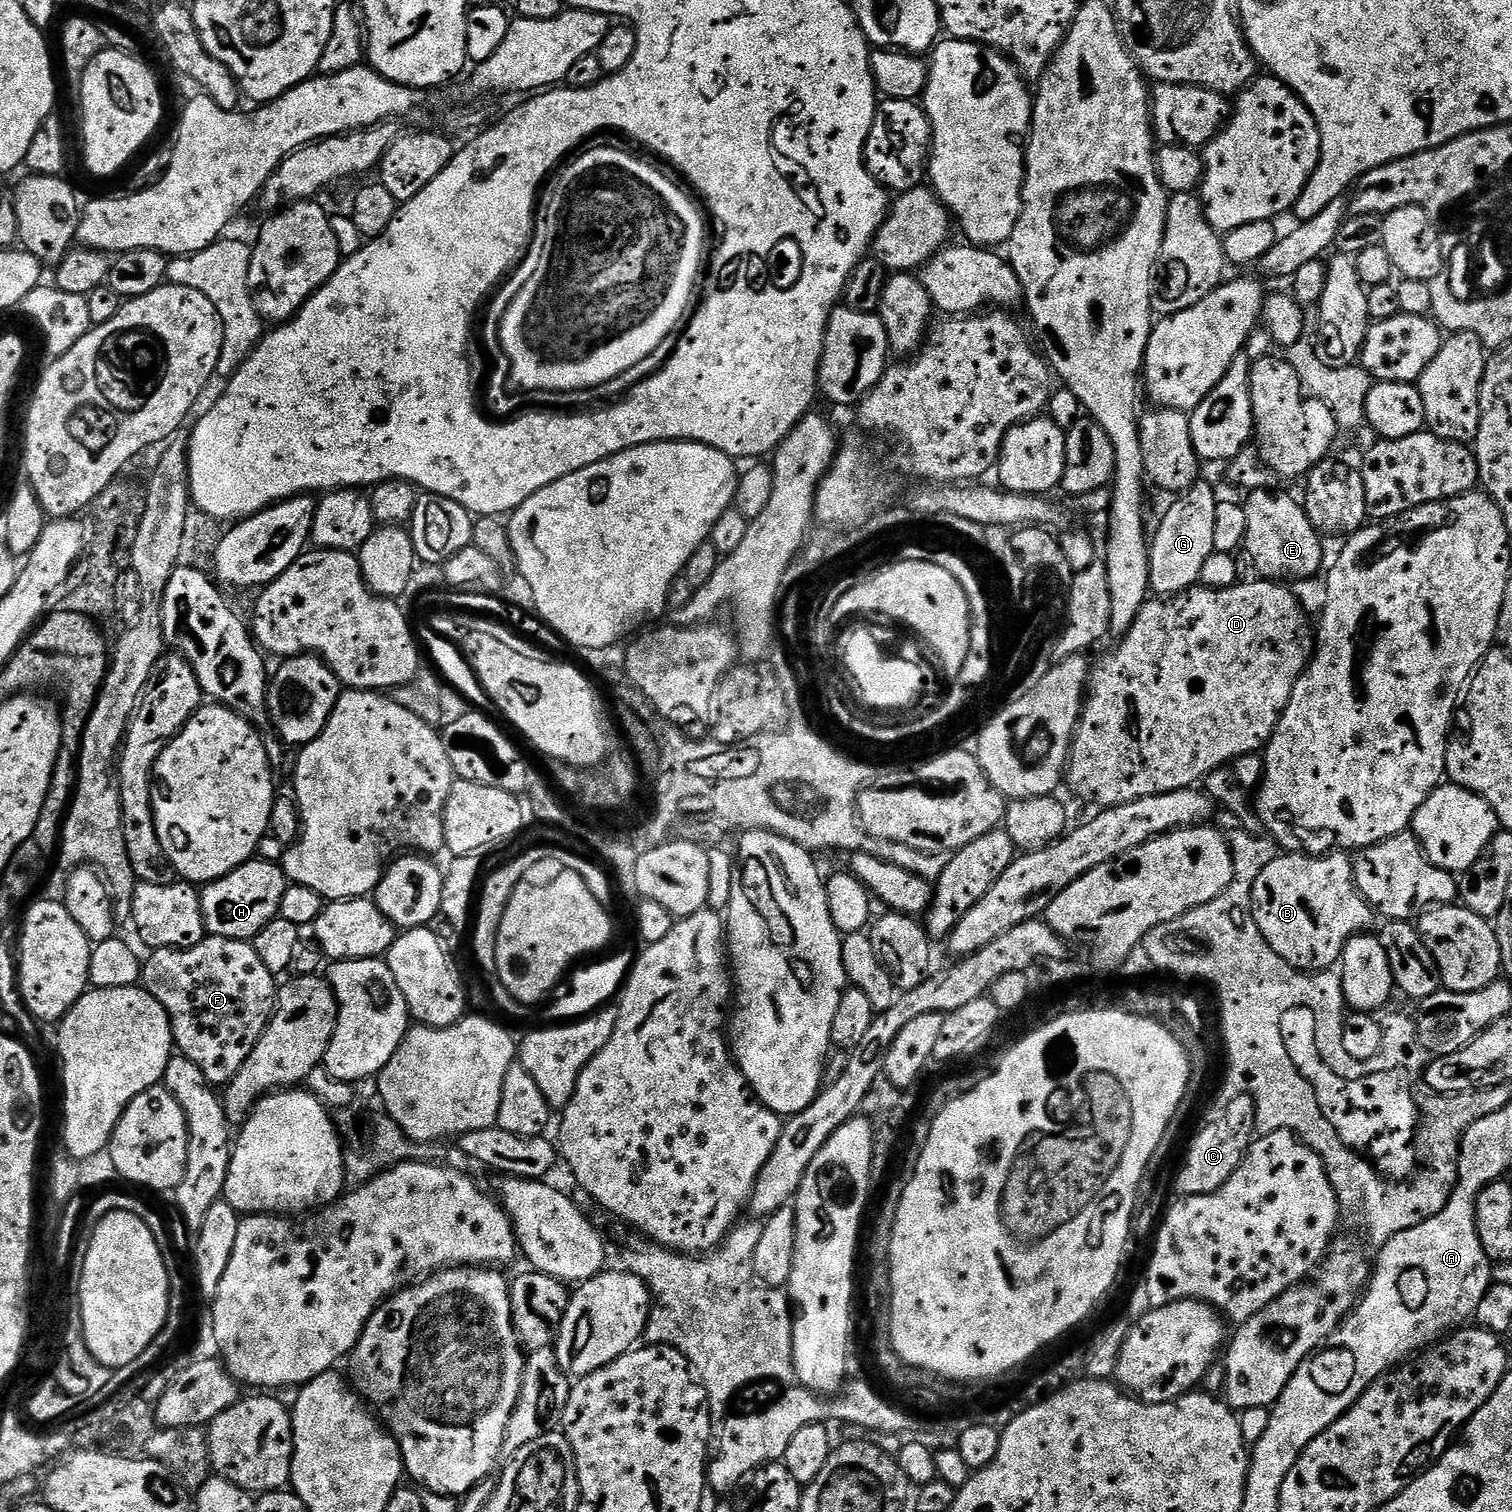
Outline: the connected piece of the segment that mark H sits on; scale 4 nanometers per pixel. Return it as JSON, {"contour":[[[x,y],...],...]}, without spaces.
{"contour":[[[260,859],[248,860],[230,874],[203,885],[200,905],[204,927],[211,935],[250,942],[270,921],[279,917],[282,894],[286,894],[290,881],[279,863]]]}

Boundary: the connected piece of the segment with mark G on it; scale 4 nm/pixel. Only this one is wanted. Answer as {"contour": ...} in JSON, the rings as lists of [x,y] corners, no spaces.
{"contour":[[[1197,482],[1187,492],[1177,495],[1176,500],[1164,512],[1160,525],[1150,536],[1148,557],[1150,558],[1151,591],[1157,597],[1176,596],[1200,584],[1202,566],[1206,558],[1216,551],[1214,546],[1214,521],[1217,520],[1220,500],[1216,492],[1205,482]]]}

